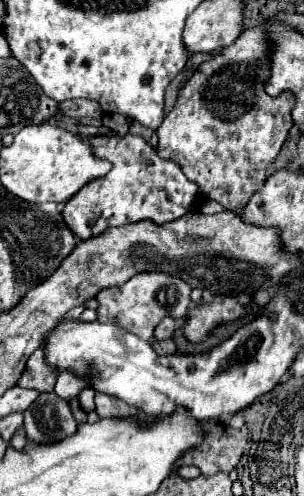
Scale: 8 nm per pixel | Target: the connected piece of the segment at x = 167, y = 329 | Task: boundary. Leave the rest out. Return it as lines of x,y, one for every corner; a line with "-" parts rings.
168,316
168,318
164,318
164,320
156,326
154,338
156,338
156,340
166,340
166,338
172,338
172,334
174,334
174,320

